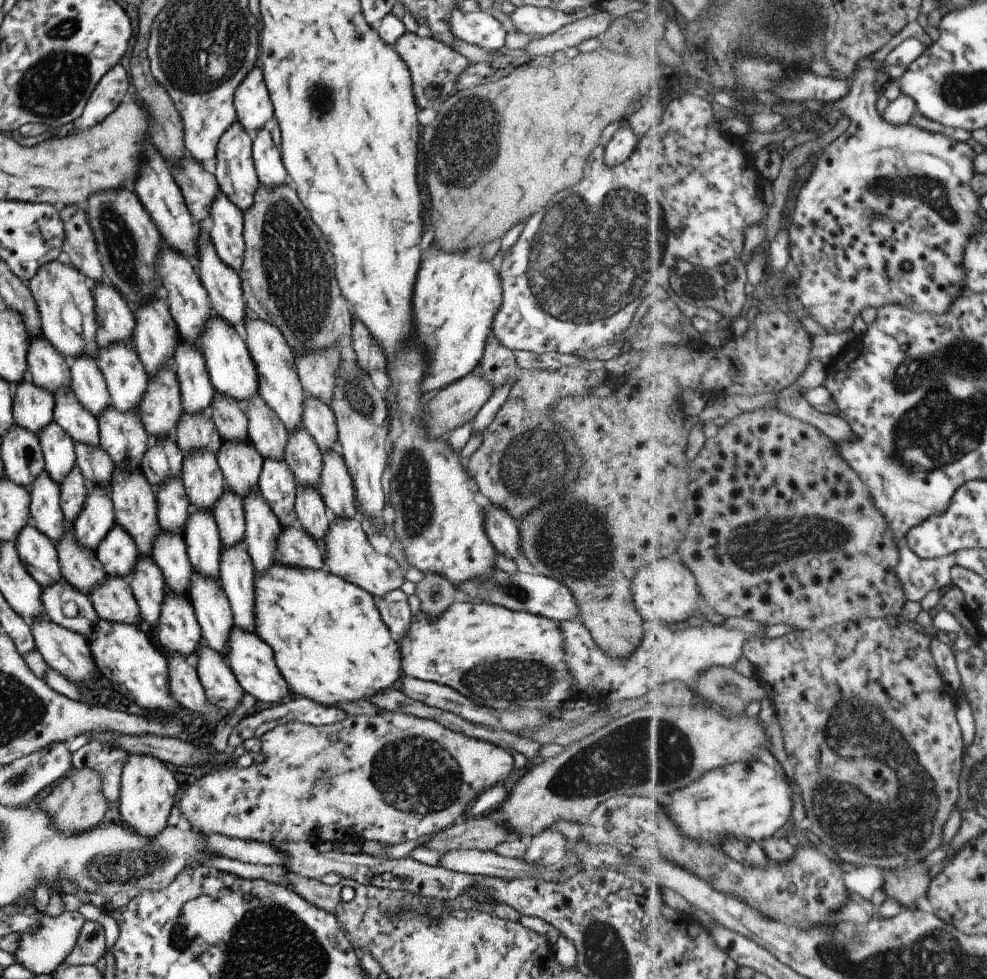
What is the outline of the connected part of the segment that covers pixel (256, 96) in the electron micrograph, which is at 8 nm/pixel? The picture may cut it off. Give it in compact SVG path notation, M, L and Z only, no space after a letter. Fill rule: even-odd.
M258 64L251 67L251 70L245 75L245 78L237 85L233 93L232 103L236 112L236 120L251 135L257 129L263 127L267 119L272 118L273 107Z

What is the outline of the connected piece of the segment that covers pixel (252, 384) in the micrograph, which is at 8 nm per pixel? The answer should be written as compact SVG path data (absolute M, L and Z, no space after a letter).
M211 311L211 316L204 322L198 336L197 348L204 358L206 371L215 395L227 395L229 398L235 398L238 405L244 408L248 398L252 397L252 394L258 393L258 382L255 367L240 332Z

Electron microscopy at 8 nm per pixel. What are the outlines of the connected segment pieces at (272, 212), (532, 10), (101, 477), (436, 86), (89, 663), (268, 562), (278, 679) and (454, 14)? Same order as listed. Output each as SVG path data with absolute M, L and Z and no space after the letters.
M289 181L276 187L259 184L252 205L242 212L241 234L244 257L237 273L249 315L276 326L293 354L350 346L351 312L335 282L327 242Z
M531 5L515 7L508 16L519 32L523 32L523 34L537 33L541 37L547 37L562 25L573 21L571 16L564 15L559 11L536 8Z
M74 442L74 457L74 464L81 471L87 485L103 485L107 488L113 476L114 464L101 447Z
M405 31L393 47L409 71L416 106L437 110L443 96L447 96L457 82L456 79L465 73L467 66L465 57L423 32Z
M47 616L31 619L28 624L34 638L34 648L41 653L49 668L56 670L72 683L89 680L96 666L86 645L86 640L81 634L55 624Z
M253 487L243 498L244 537L242 544L252 562L254 576L275 563L274 548L280 524L260 490Z
M231 625L224 656L226 665L231 669L240 687L244 692L253 695L259 702L275 705L281 698L292 695L275 666L271 648L255 633L250 633L238 626Z
M453 7L445 17L454 38L493 52L503 46L505 31L501 23L484 11L461 12Z

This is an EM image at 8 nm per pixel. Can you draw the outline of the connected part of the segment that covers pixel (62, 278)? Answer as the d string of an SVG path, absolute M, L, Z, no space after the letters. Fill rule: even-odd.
M62 257L38 266L26 285L40 318L40 334L51 346L69 359L83 353L96 358L99 347L94 341L97 325L94 300L87 278Z

